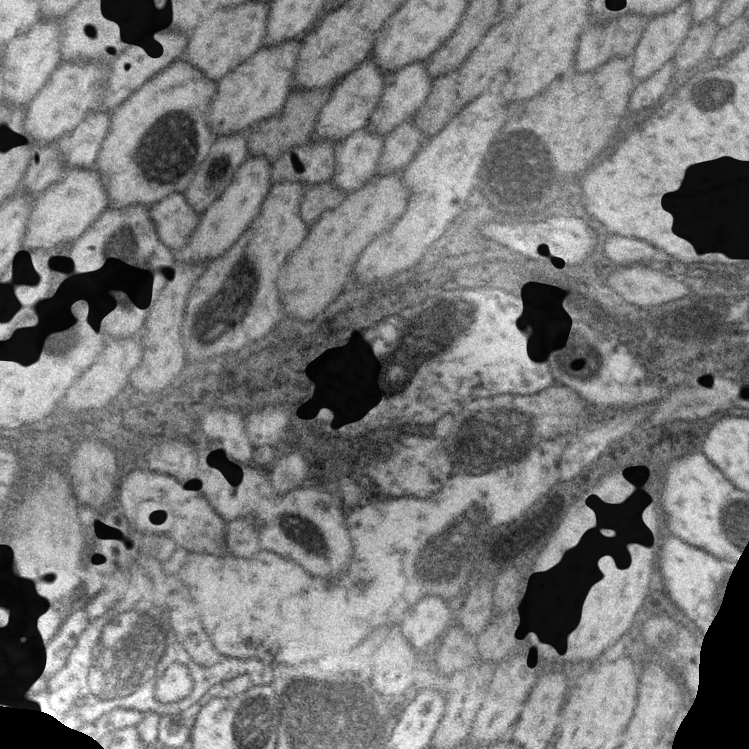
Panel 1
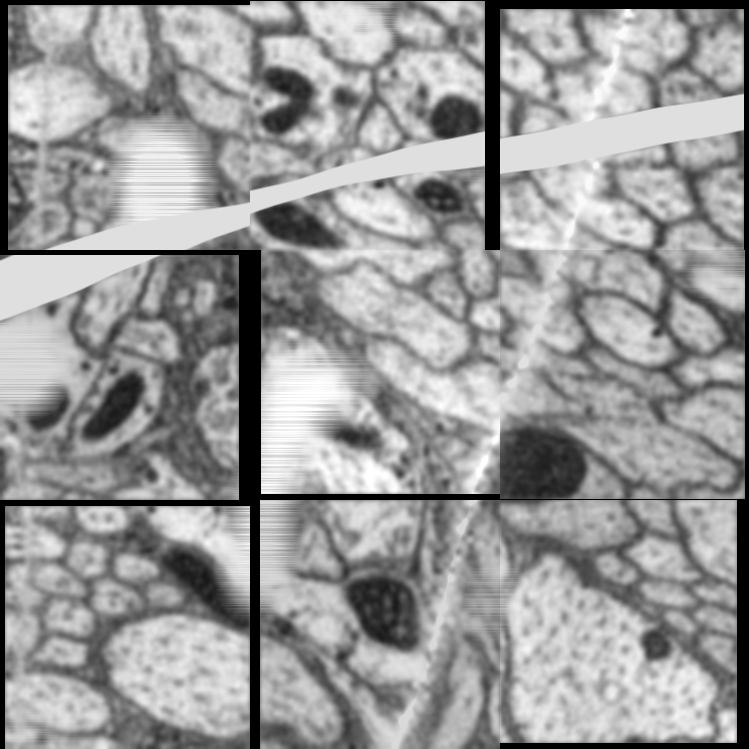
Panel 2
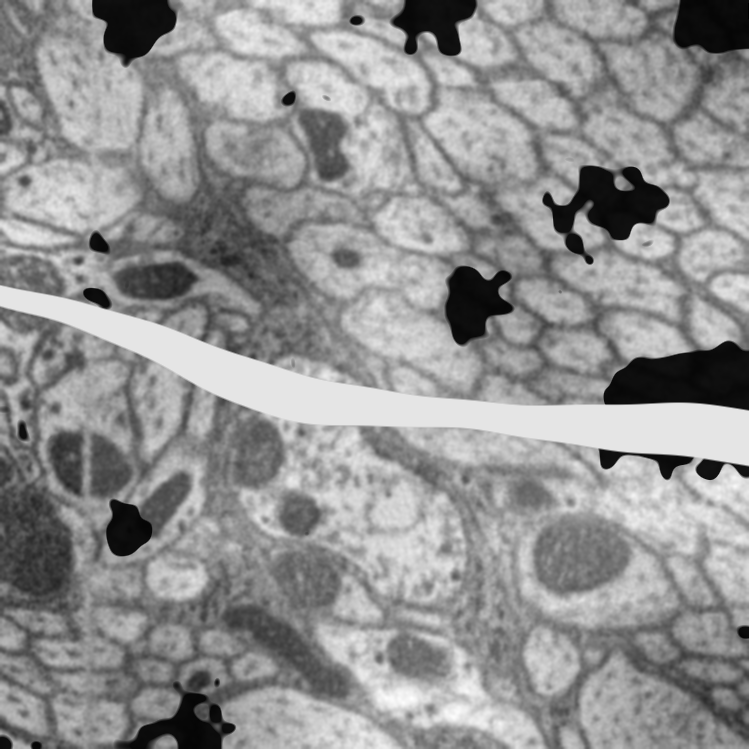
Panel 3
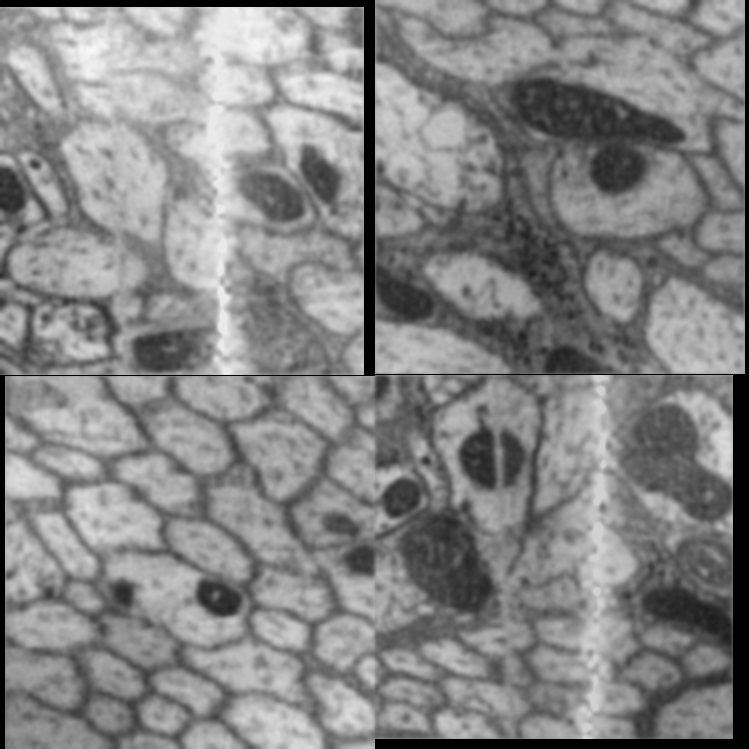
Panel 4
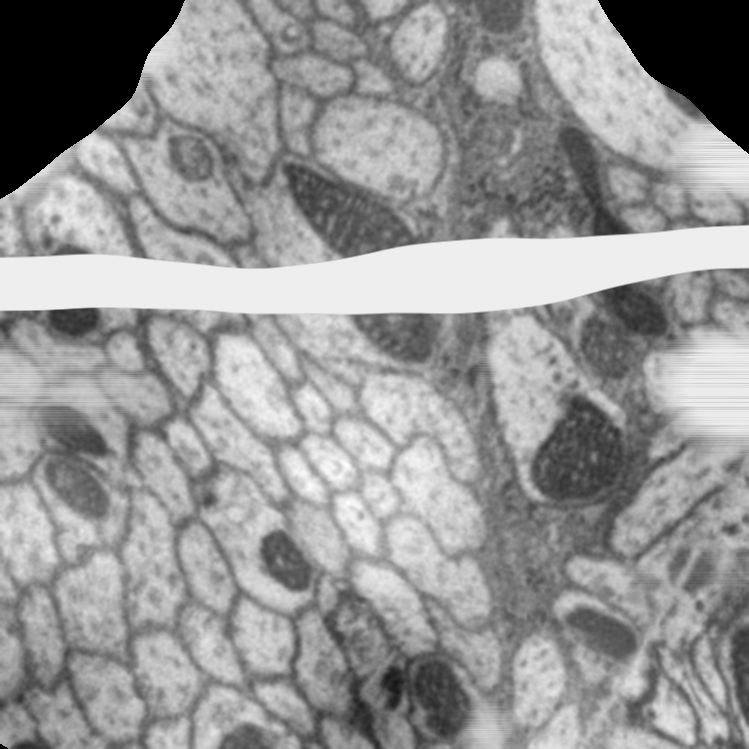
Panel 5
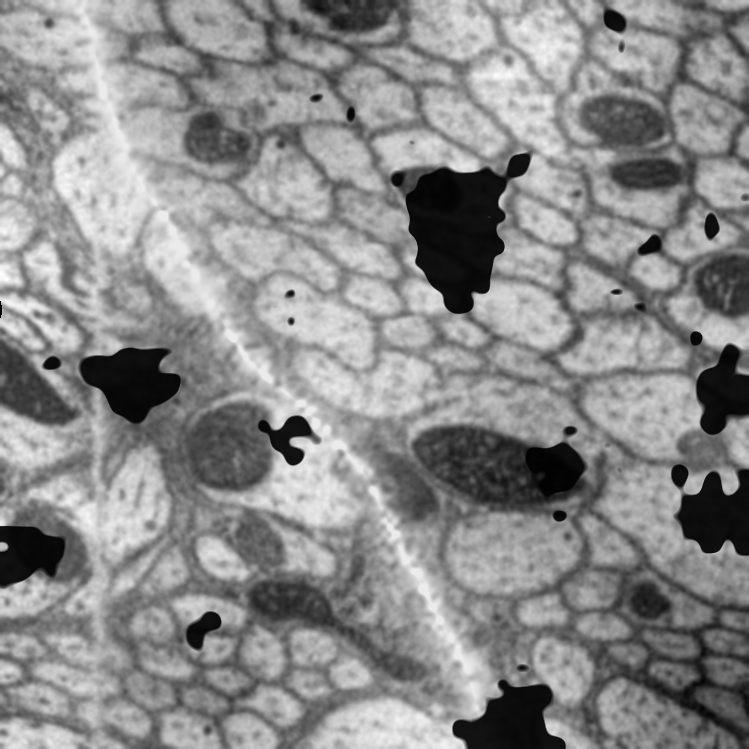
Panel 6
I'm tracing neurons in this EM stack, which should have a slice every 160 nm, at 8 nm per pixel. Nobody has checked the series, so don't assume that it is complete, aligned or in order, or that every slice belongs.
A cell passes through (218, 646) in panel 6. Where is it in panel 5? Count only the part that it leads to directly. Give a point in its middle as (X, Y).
(741, 320)

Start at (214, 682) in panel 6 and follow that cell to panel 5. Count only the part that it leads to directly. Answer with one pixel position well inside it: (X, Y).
(730, 282)

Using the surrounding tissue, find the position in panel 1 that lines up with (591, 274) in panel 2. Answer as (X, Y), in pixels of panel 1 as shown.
(333, 79)

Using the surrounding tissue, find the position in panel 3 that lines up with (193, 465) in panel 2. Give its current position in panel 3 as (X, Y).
(261, 528)

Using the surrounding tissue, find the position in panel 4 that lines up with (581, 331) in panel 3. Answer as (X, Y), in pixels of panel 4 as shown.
(252, 733)

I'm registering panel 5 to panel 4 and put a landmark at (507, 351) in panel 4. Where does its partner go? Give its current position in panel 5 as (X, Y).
(540, 59)

